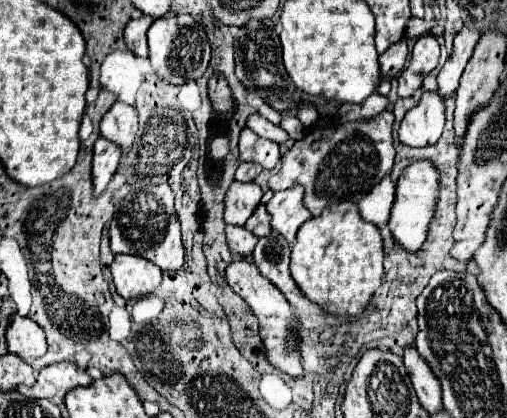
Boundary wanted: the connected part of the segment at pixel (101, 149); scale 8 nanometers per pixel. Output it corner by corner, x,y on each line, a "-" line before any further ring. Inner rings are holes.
99,137
95,141
93,149
93,185
95,185
95,195
103,193
111,175
117,171
119,161
121,161
121,147
105,137

